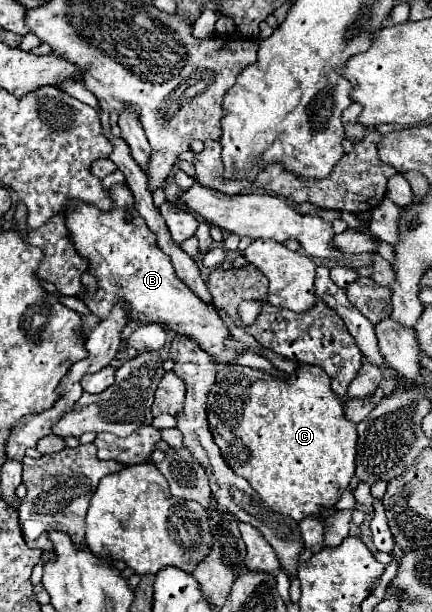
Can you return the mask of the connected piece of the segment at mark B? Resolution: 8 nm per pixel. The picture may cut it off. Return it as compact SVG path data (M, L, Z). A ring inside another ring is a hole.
M120 183L114 185L110 189L110 197L114 201L112 211L100 211L98 207L90 205L90 203L82 203L82 201L74 201L76 207L68 207L66 213L66 225L70 231L70 239L76 247L76 251L86 257L90 261L90 273L98 277L98 291L94 295L84 295L80 293L80 299L86 303L86 307L98 317L98 319L106 319L112 311L112 307L118 301L126 303L128 309L128 317L132 321L140 321L140 323L162 323L168 329L176 331L178 335L190 337L192 341L198 341L198 345L202 345L202 349L206 349L212 357L214 363L234 363L236 357L240 357L244 351L242 349L234 349L226 345L226 339L232 337L230 329L226 327L226 323L222 321L218 309L210 303L204 303L192 289L188 289L174 273L174 267L170 263L170 259L162 253L162 249L158 249L156 245L156 237L154 233L150 233L150 229L146 227L146 223L142 221L142 217L136 213L134 209L134 197L128 185ZM126 213L134 213L134 221L128 223L126 221Z

